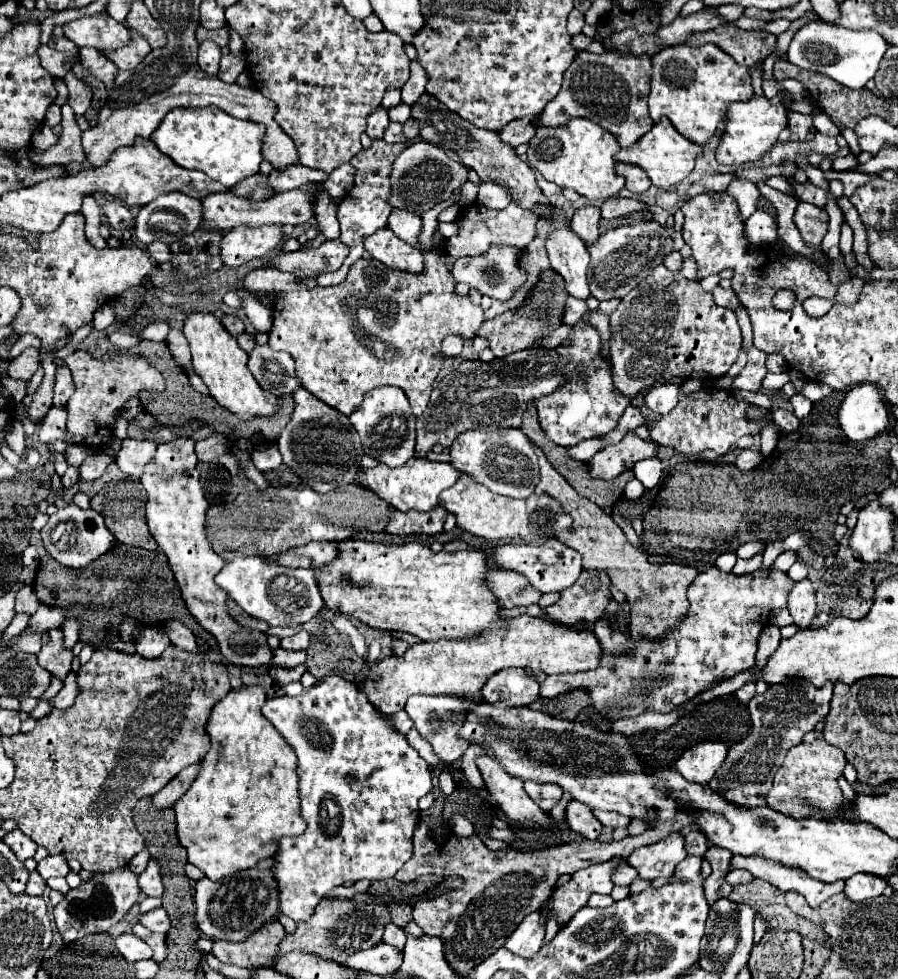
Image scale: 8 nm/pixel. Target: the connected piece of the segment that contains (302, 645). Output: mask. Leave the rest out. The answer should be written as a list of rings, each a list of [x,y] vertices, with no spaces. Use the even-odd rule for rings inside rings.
[[[298,632],[290,638],[280,640],[280,648],[284,648],[284,650],[306,650],[308,644],[310,644],[310,636],[306,632]]]

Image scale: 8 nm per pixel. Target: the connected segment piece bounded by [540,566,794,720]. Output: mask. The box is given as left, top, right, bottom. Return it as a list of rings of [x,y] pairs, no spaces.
[[[712,566],[694,578],[688,588],[688,612],[682,622],[662,634],[662,640],[634,640],[630,630],[618,630],[610,622],[598,620],[594,634],[602,642],[602,666],[578,674],[550,674],[540,692],[546,698],[556,698],[570,690],[586,690],[592,706],[608,720],[638,716],[646,710],[674,710],[714,682],[754,666],[758,634],[768,626],[770,612],[786,606],[792,586],[794,582],[774,568],[734,576]]]

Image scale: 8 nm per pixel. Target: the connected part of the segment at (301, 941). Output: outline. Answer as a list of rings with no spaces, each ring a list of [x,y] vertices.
[[[324,898],[314,916],[308,922],[300,922],[296,932],[290,936],[286,936],[278,946],[278,954],[276,960],[286,954],[286,952],[308,952],[308,954],[318,954],[326,960],[336,960],[342,962],[348,956],[352,956],[358,950],[366,950],[372,948],[374,944],[380,942],[384,926],[390,924],[390,912],[384,904],[356,904],[352,900],[330,900]]]

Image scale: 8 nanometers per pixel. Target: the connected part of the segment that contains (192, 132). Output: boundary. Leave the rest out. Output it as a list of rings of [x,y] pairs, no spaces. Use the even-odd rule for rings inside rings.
[[[210,106],[202,110],[194,108],[172,110],[160,122],[158,130],[154,130],[154,134],[150,136],[158,150],[172,158],[178,166],[188,170],[200,170],[208,174],[212,180],[222,182],[226,188],[234,188],[242,178],[258,174],[258,166],[264,160],[260,152],[262,138],[264,126],[250,120],[238,120],[226,114],[224,110]]]

